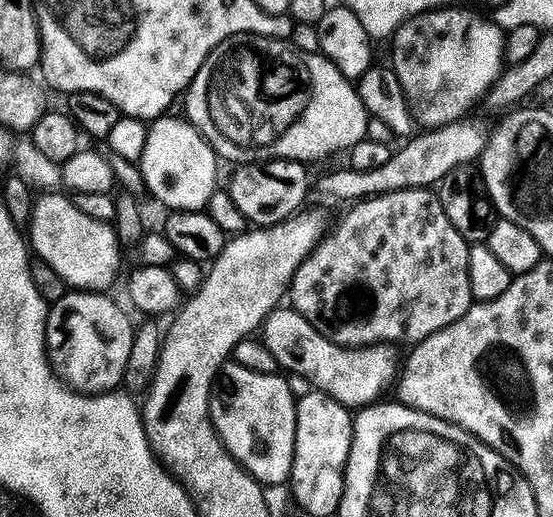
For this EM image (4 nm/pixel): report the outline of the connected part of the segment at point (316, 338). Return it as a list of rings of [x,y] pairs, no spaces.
[[[292,307],[274,309],[264,323],[263,340],[267,351],[275,355],[278,366],[282,370],[286,369],[286,374],[294,373],[310,381],[313,384],[310,386],[316,392],[326,393],[353,411],[380,402],[384,398],[381,396],[392,385],[394,388],[399,377],[398,350],[394,346],[371,345],[368,349],[345,349],[315,331],[305,316]]]

